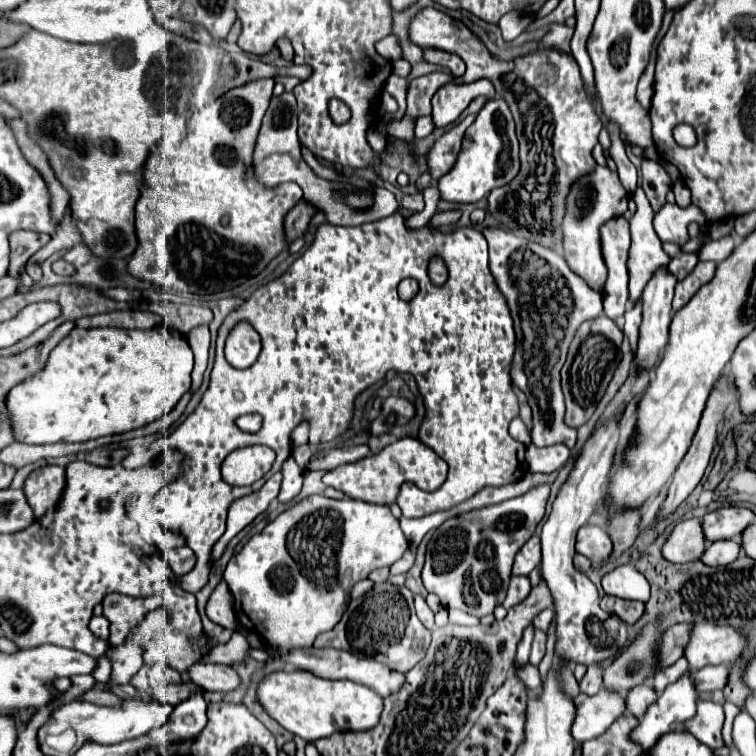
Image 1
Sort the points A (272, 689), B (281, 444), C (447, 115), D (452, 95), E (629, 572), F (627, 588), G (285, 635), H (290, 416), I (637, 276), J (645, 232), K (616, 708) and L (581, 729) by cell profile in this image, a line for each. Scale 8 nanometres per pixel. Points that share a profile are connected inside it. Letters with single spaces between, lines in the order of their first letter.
A
B H
C D
E F
G
I J
K L

